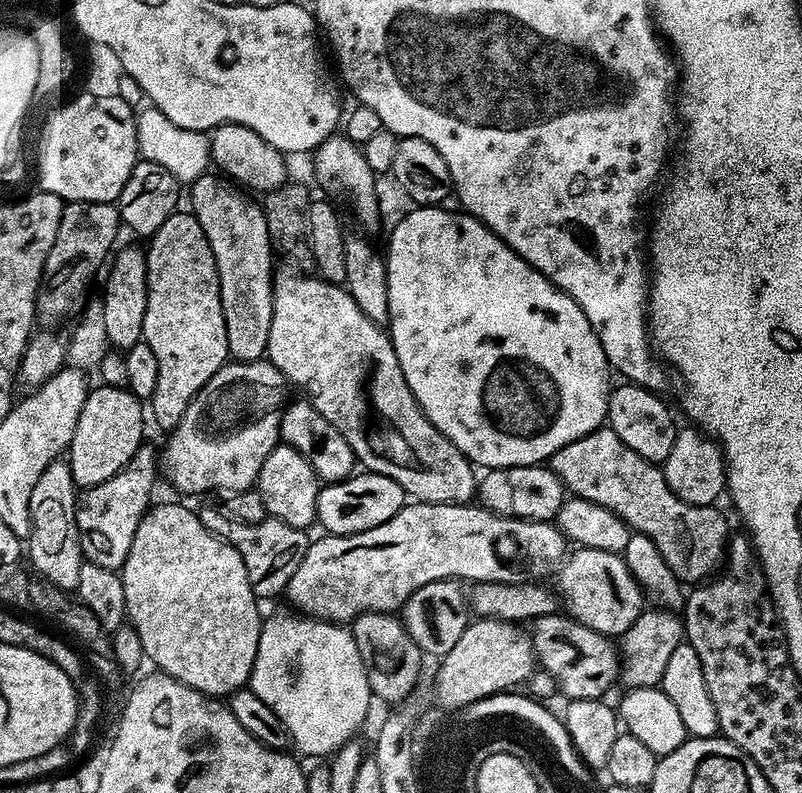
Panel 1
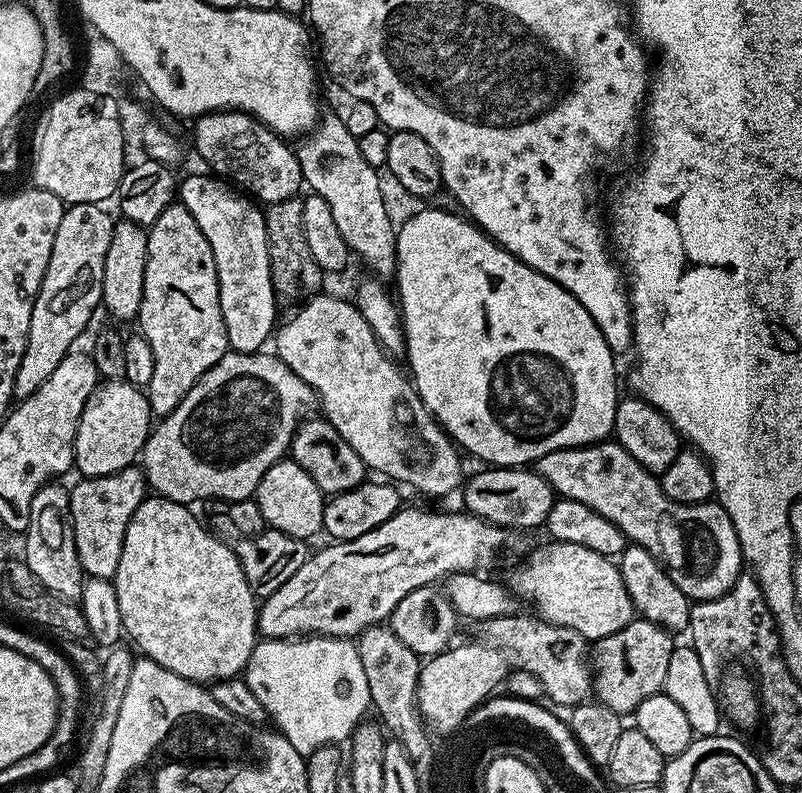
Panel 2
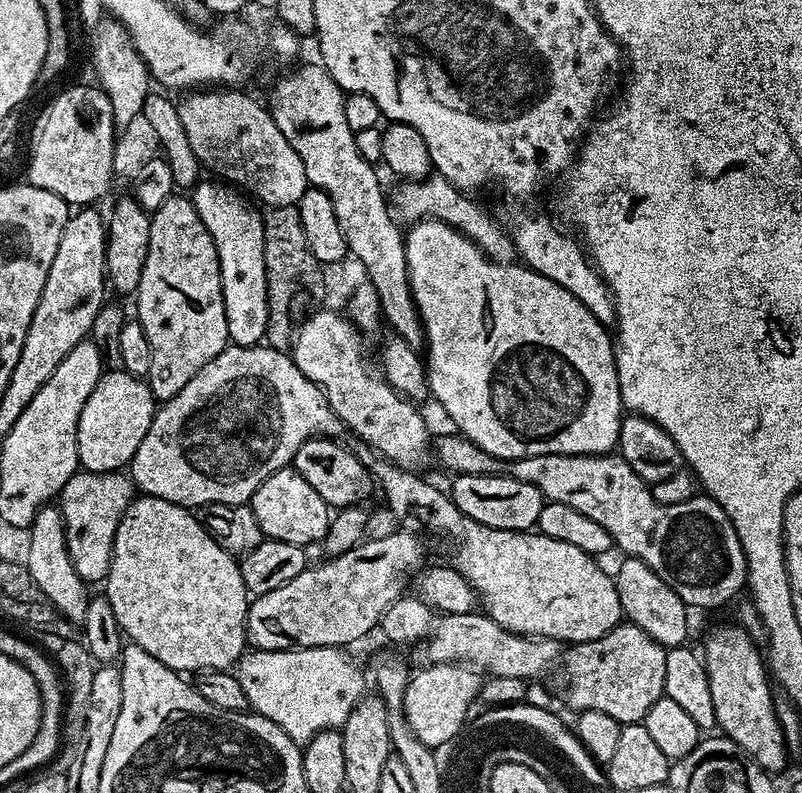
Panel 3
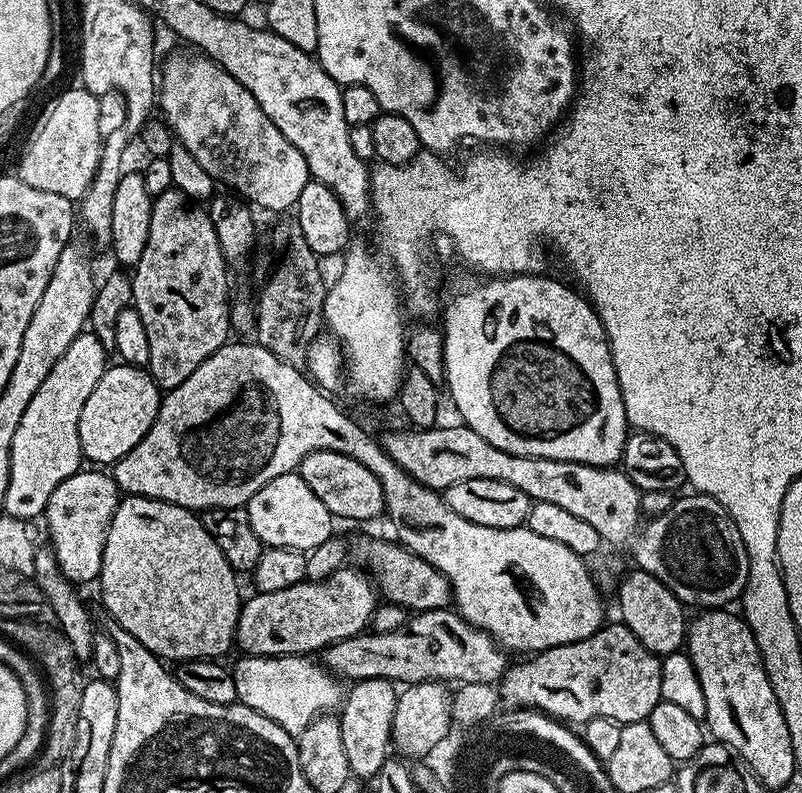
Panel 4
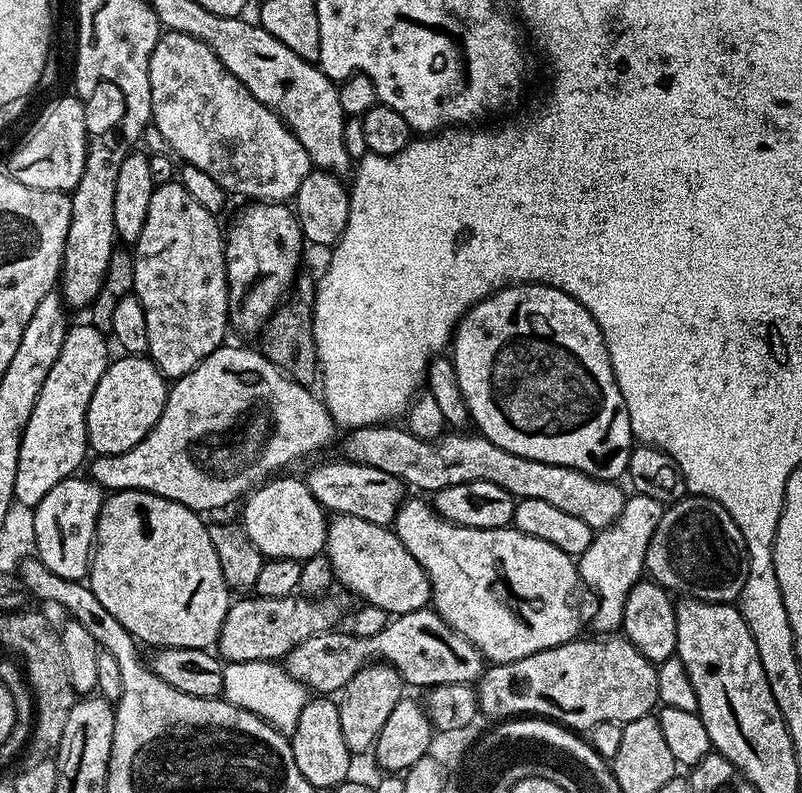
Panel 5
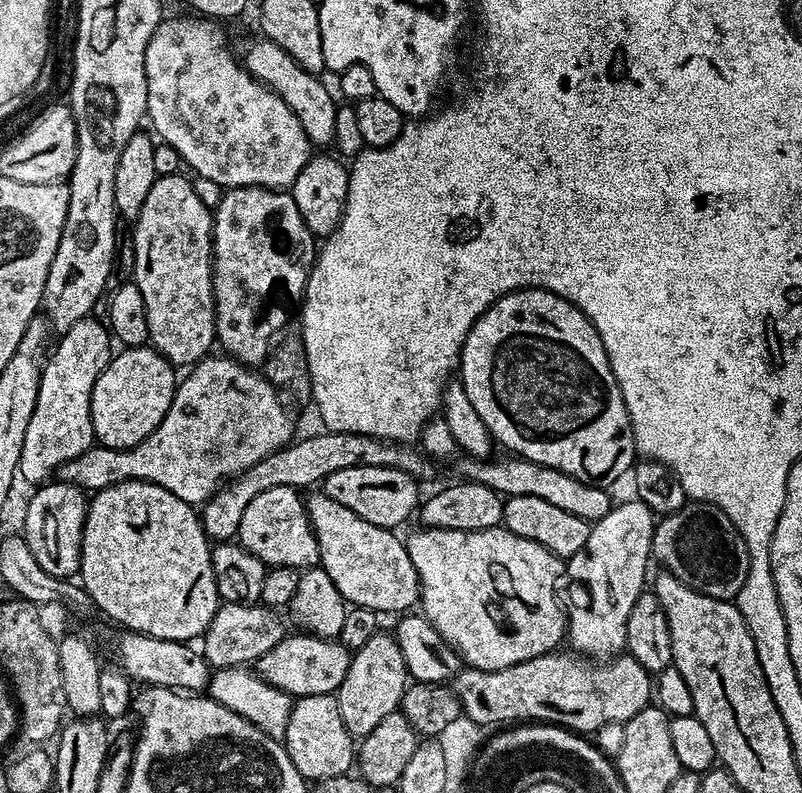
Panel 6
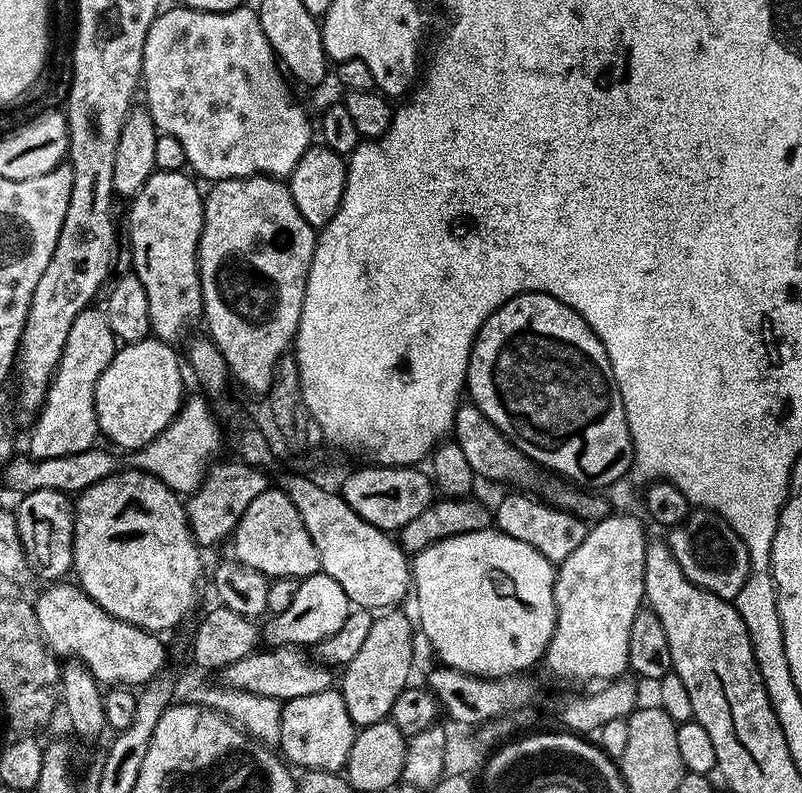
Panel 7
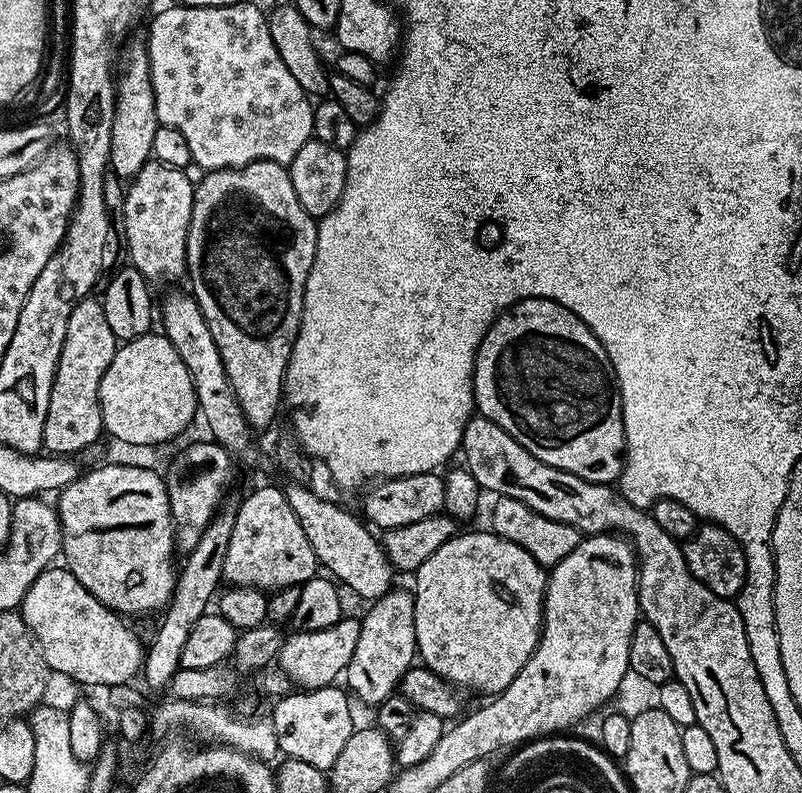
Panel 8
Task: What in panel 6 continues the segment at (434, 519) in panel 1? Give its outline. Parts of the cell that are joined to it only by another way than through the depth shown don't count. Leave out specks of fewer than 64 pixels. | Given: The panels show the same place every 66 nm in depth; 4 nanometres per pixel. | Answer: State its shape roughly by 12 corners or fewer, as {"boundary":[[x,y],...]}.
{"boundary":[[225,604],[203,634],[213,669],[255,665],[286,634],[279,611]]}

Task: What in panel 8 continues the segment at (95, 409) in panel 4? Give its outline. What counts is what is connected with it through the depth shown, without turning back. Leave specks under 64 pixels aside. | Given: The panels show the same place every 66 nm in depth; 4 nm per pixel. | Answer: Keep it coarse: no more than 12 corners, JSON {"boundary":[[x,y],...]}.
{"boundary":[[163,334],[117,347],[102,374],[104,432],[164,444],[198,416]]}

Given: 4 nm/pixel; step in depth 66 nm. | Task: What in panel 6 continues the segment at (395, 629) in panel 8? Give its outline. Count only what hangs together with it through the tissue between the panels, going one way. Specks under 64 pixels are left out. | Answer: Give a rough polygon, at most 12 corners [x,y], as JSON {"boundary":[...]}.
{"boundary":[[377,630],[352,652],[335,692],[363,738],[397,711],[410,683],[395,635]]}

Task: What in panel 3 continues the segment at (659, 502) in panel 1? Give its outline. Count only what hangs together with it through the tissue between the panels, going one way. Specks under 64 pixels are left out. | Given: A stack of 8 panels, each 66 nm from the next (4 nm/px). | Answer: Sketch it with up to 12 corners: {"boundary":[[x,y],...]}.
{"boundary":[[435,441],[451,474],[500,473],[586,514],[689,609],[745,587],[707,494],[659,504],[619,454],[499,460]]}

